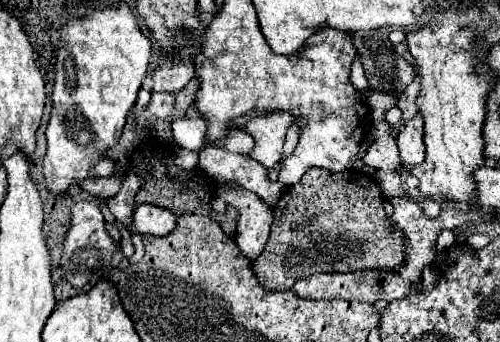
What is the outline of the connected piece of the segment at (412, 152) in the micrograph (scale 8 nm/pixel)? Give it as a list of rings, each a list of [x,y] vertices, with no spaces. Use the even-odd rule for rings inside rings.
[[[418,114],[414,116],[410,122],[406,122],[406,126],[402,128],[402,132],[396,138],[398,150],[400,150],[400,158],[404,164],[416,166],[424,162],[426,156],[426,148],[424,148],[424,118]]]

